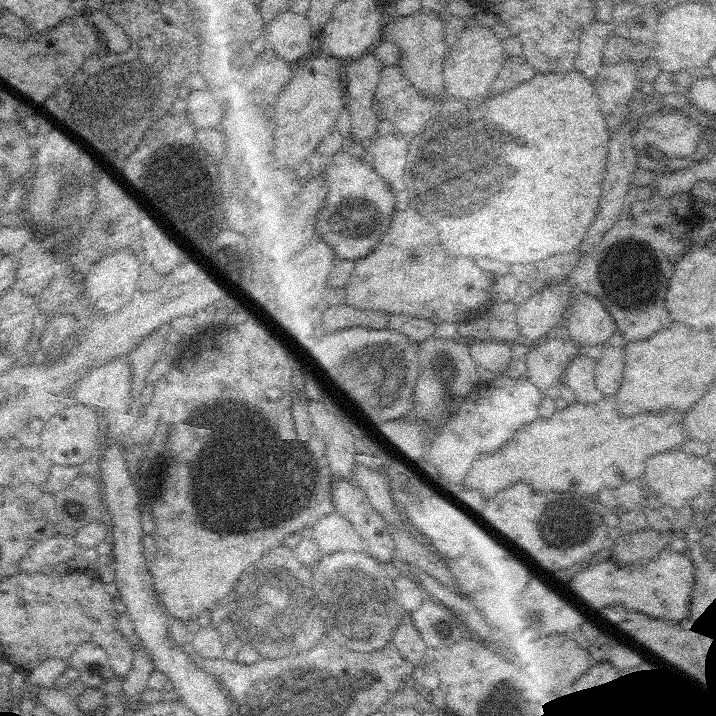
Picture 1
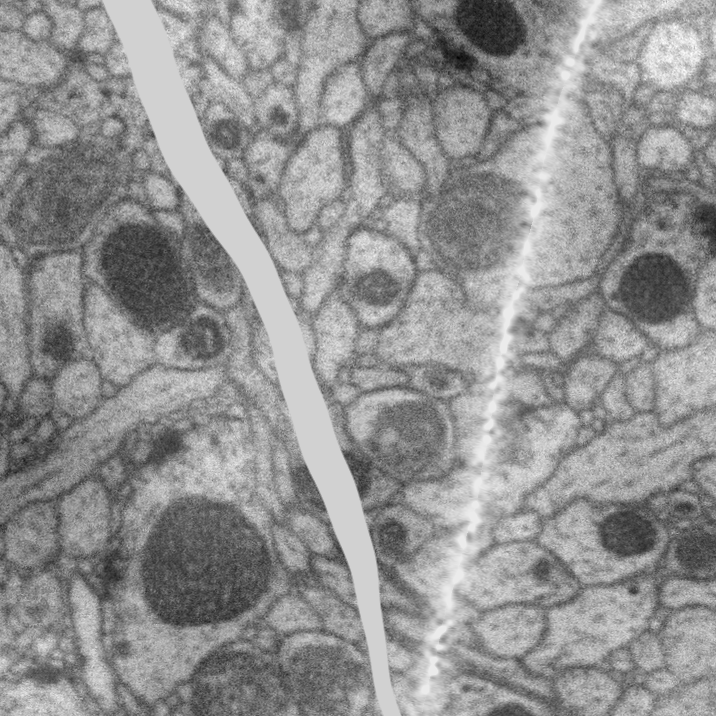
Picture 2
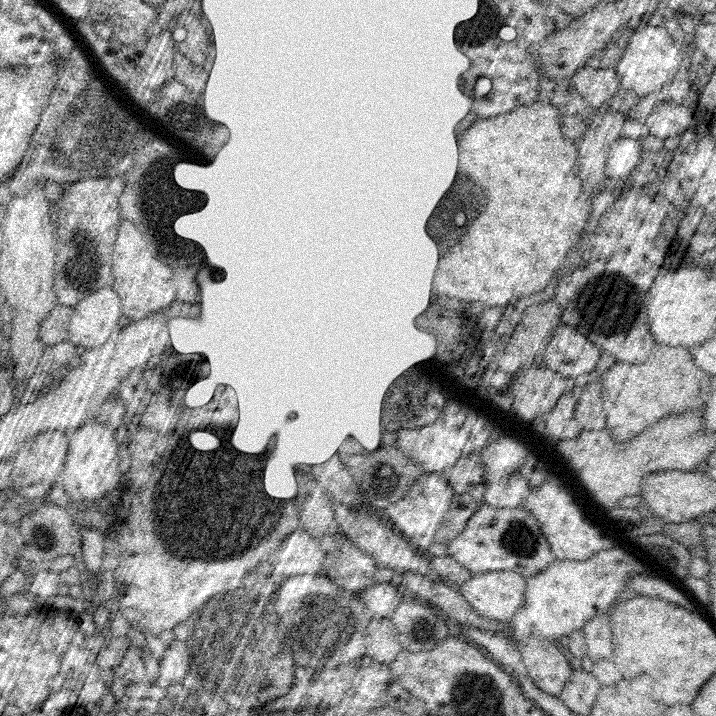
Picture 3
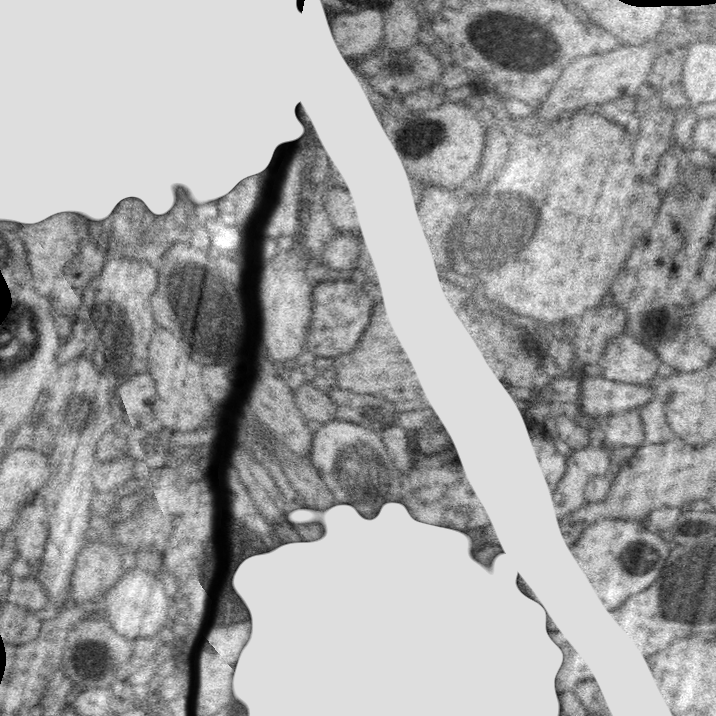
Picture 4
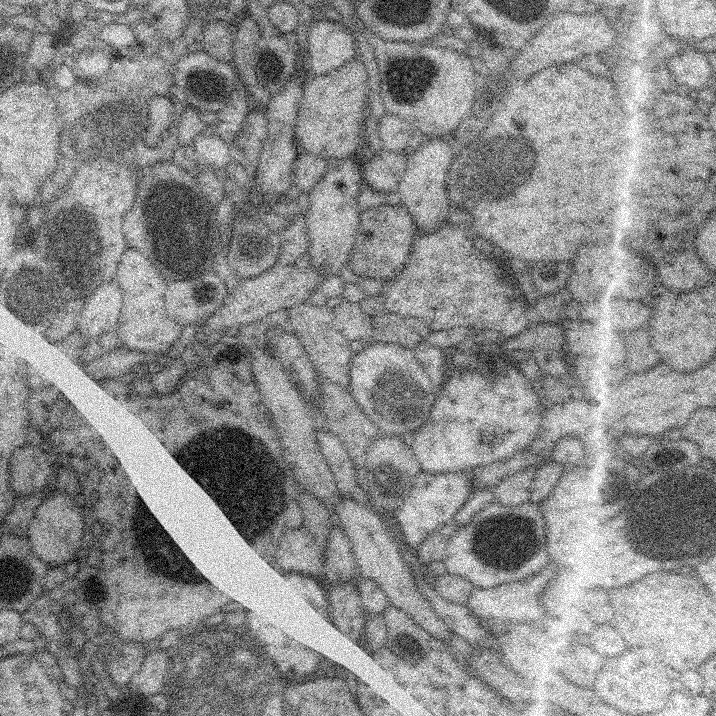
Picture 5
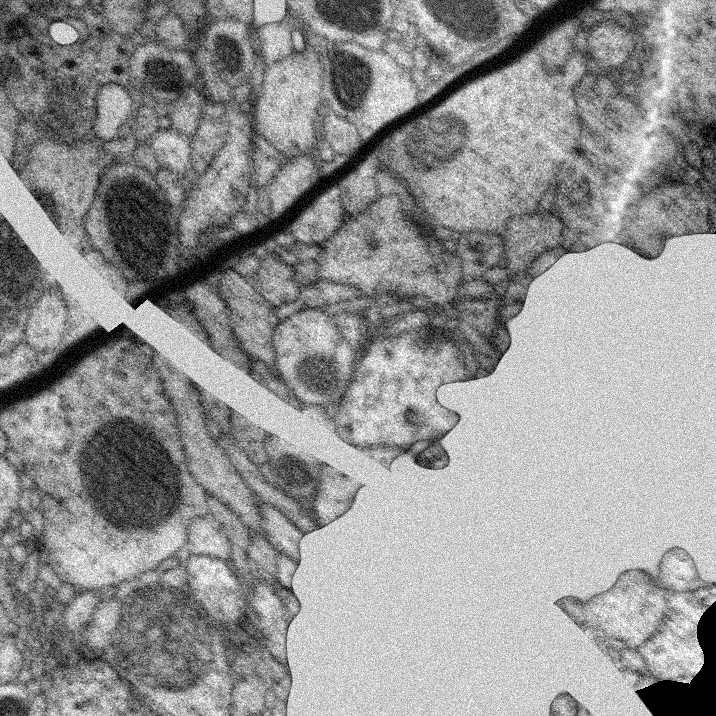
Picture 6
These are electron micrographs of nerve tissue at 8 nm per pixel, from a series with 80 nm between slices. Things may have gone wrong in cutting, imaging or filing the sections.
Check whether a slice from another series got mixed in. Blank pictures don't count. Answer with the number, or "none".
none

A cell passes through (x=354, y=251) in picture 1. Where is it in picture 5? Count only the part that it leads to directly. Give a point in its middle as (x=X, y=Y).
(x=387, y=233)

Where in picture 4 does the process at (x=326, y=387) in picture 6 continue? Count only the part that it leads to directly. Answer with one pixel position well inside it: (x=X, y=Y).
(x=354, y=465)

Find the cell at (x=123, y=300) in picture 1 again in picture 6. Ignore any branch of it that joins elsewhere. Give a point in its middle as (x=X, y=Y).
(x=46, y=325)

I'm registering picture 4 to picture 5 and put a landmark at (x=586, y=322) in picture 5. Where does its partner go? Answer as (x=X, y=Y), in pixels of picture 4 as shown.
(x=600, y=374)

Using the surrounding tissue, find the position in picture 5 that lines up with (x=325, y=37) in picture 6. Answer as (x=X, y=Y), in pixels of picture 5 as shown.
(x=377, y=40)

